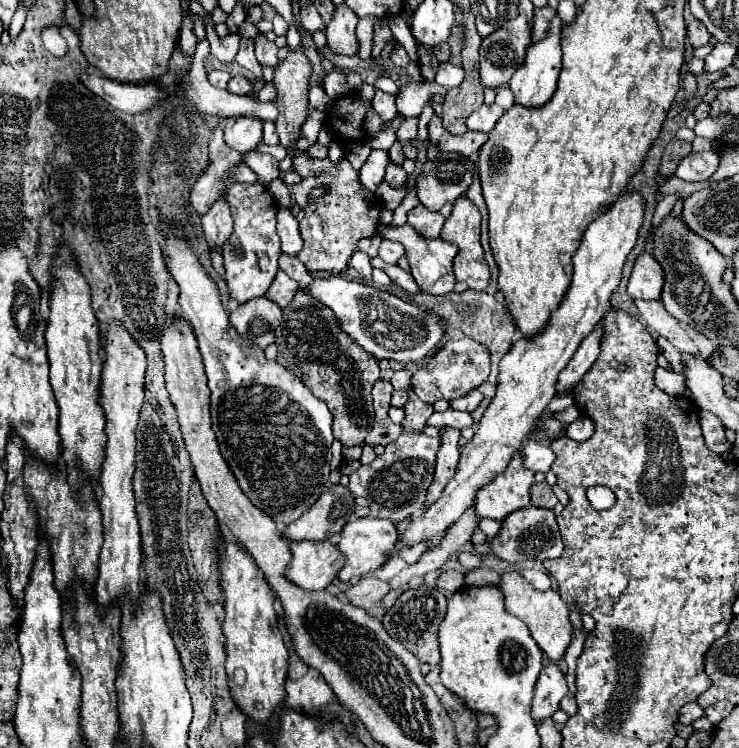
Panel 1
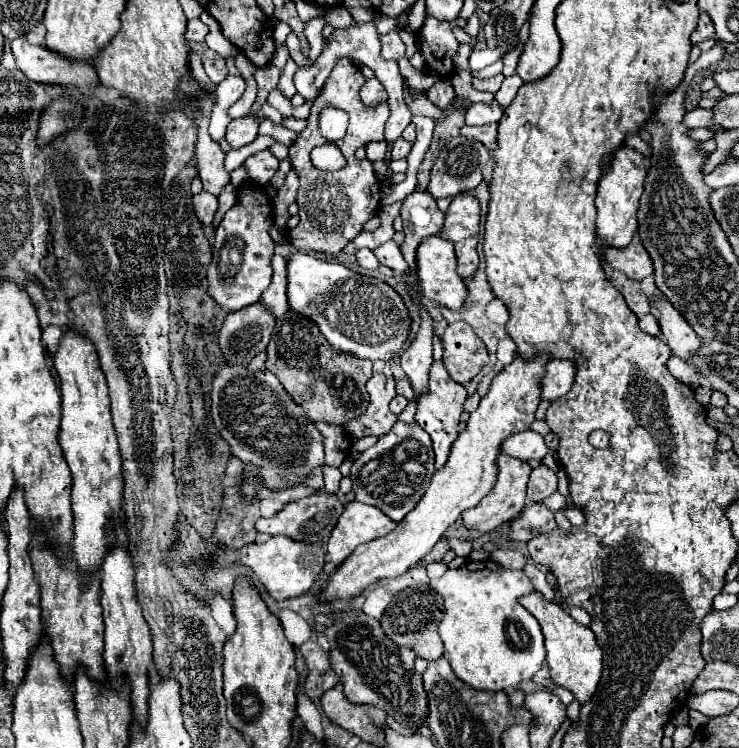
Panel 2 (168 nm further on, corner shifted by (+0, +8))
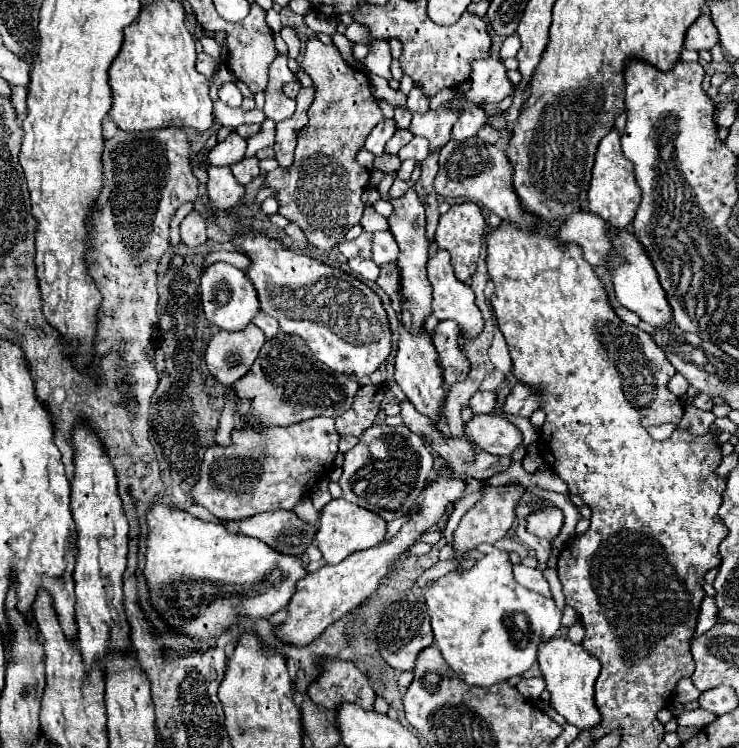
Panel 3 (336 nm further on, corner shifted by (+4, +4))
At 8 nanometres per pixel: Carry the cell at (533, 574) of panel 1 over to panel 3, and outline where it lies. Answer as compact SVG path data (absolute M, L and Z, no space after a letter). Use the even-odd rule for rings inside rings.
M515 564L515 578L519 584L523 584L525 588L541 594L541 596L547 596L551 598L551 590L549 590L549 584L547 580L543 578L543 572L539 568L527 568L523 564Z

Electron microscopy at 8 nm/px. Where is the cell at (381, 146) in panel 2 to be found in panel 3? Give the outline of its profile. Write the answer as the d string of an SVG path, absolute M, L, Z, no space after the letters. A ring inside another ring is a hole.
M383 118L383 120L371 130L371 134L367 136L365 148L367 148L369 152L373 152L375 156L381 156L383 150L385 150L385 142L393 136L395 128L397 128L397 126L395 126L395 120L393 120L393 118Z

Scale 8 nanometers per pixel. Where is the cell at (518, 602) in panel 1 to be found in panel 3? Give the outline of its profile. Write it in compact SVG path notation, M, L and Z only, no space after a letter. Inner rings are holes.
M551 638L543 646L539 646L537 660L551 694L551 706L581 732L591 732L593 728L597 728L601 724L601 714L593 700L593 686L601 670L599 660L591 658L591 654L587 654L581 644L573 644L569 638Z

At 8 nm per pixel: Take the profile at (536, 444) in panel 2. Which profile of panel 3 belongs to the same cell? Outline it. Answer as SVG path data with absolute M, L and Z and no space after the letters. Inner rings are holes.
M473 414L471 420L465 422L465 434L475 446L497 456L513 454L523 440L511 422L497 414Z

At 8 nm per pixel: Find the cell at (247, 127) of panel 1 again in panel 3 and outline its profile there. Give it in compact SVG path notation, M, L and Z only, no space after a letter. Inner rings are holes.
M229 134L225 140L221 140L209 154L209 164L211 166L233 166L239 160L245 158L245 138L239 134Z

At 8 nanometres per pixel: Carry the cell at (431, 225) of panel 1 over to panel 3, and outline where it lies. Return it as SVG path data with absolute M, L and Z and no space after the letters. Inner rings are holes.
M409 188L399 198L391 198L389 202L393 204L393 214L387 218L387 222L389 222L389 230L393 232L393 236L399 244L399 250L401 250L401 254L397 258L397 266L403 276L403 298L405 298L405 302L409 302L407 314L403 314L403 322L407 322L407 326L411 326L411 330L417 330L419 322L423 322L433 312L431 310L431 284L429 284L427 272L425 272L427 248L429 248L429 242L425 238L425 208L413 188Z

